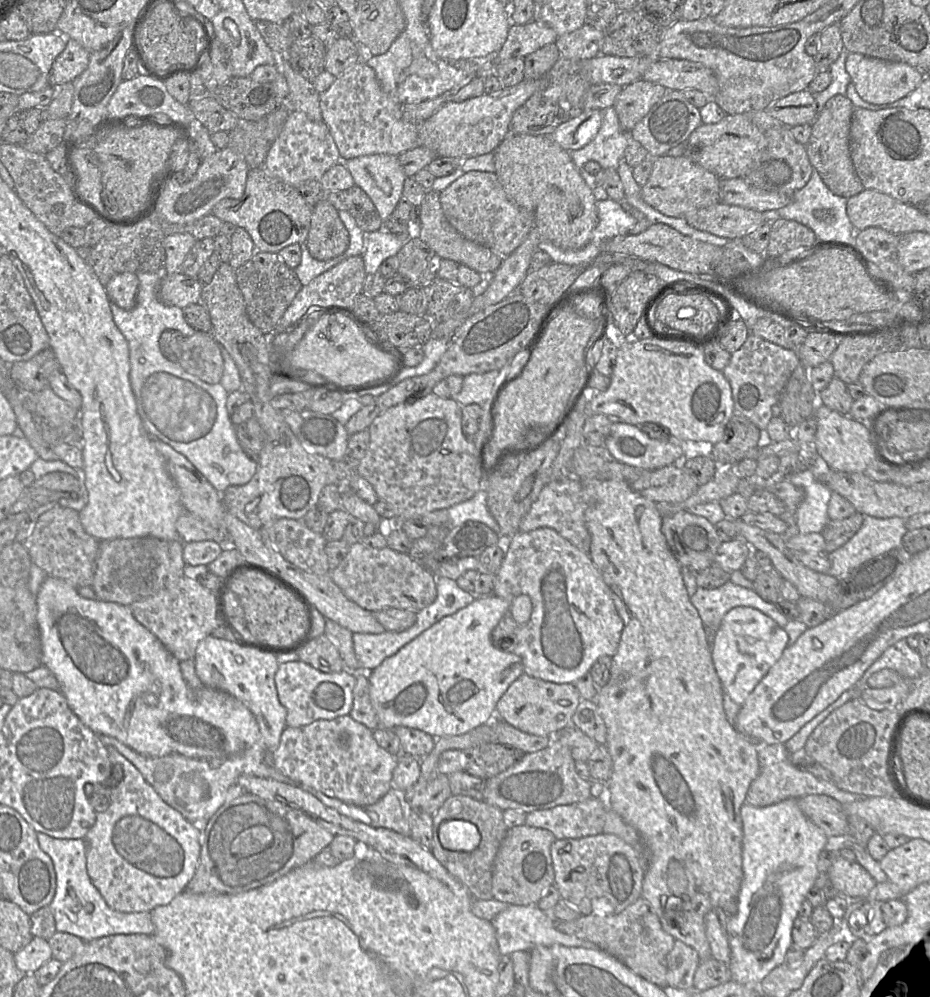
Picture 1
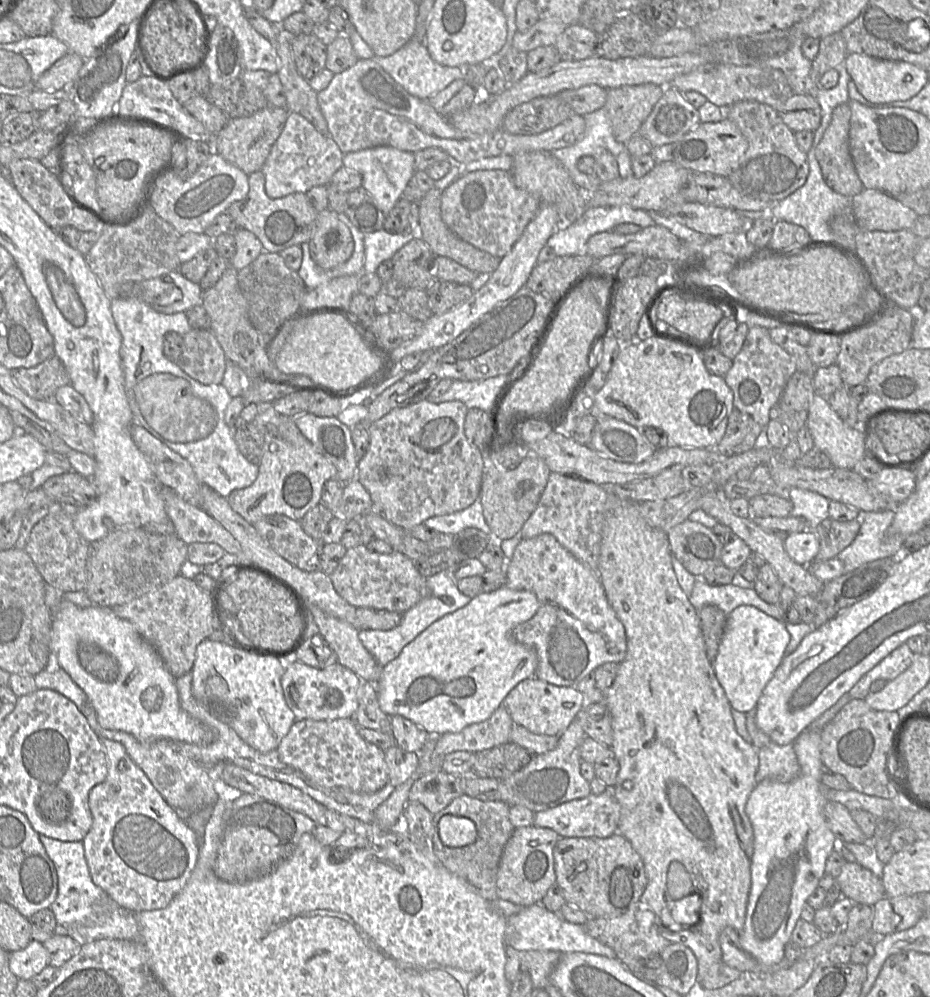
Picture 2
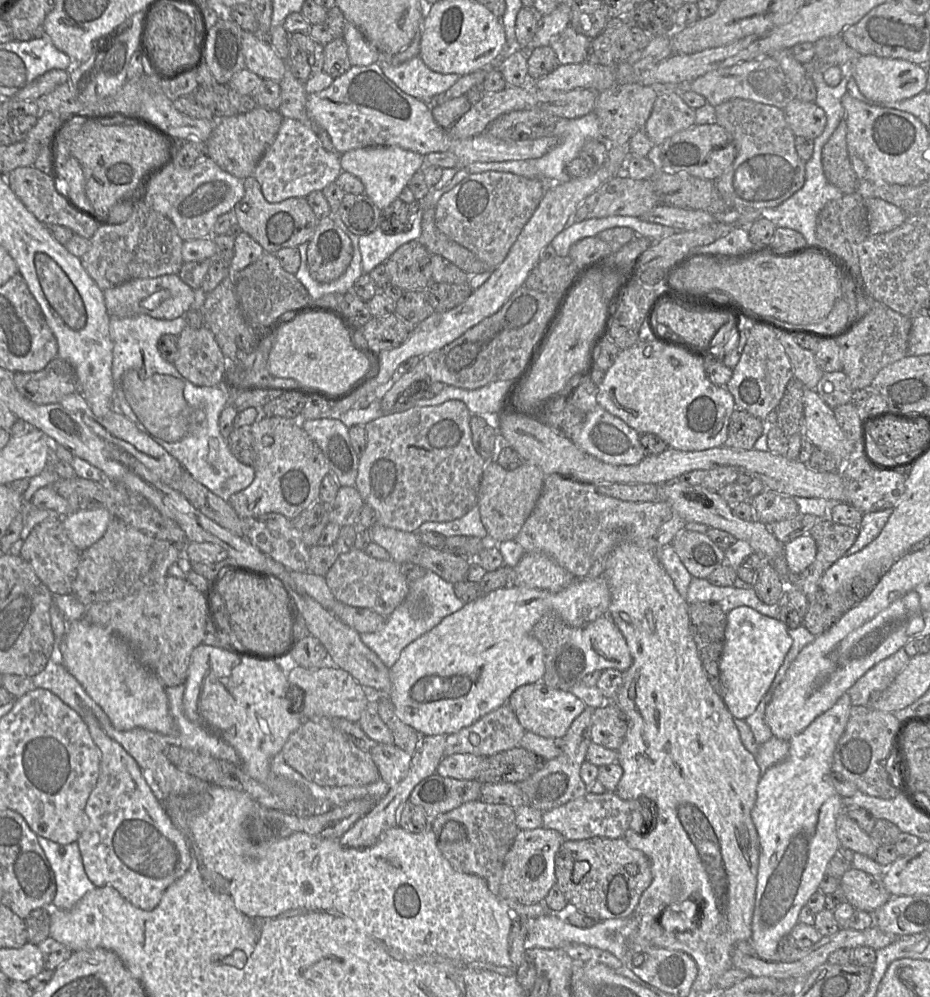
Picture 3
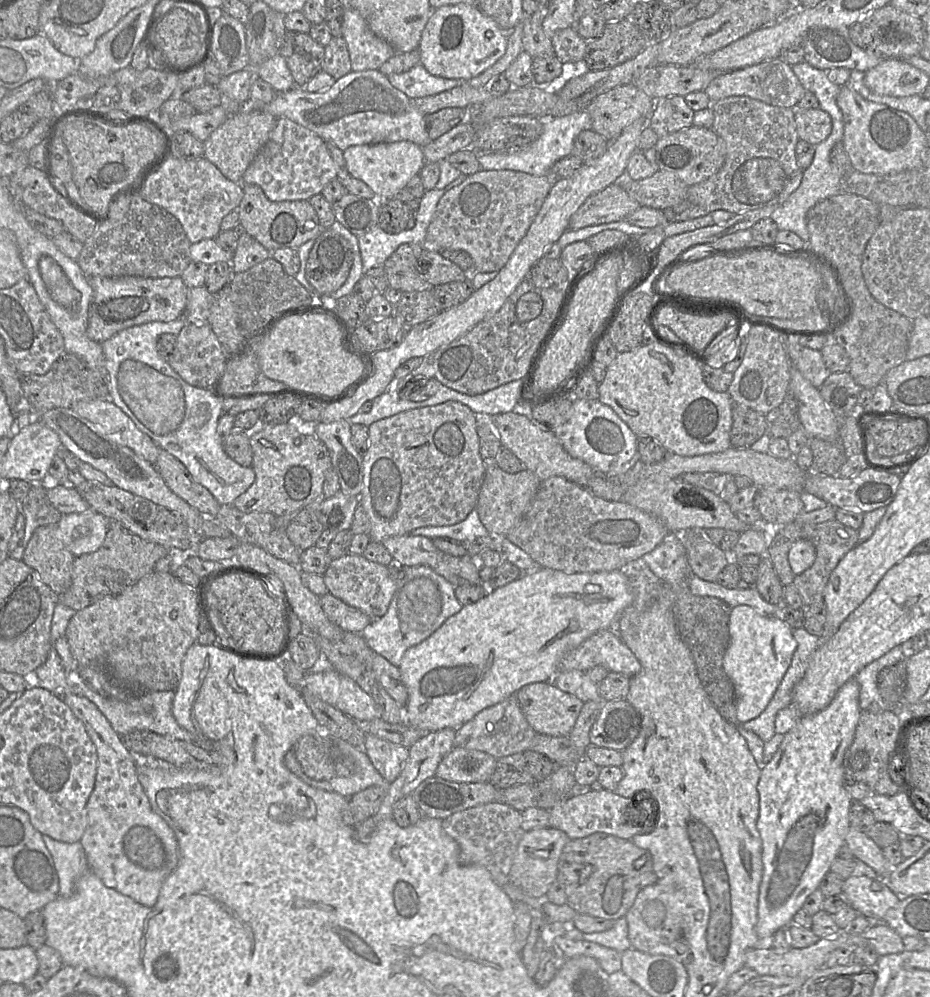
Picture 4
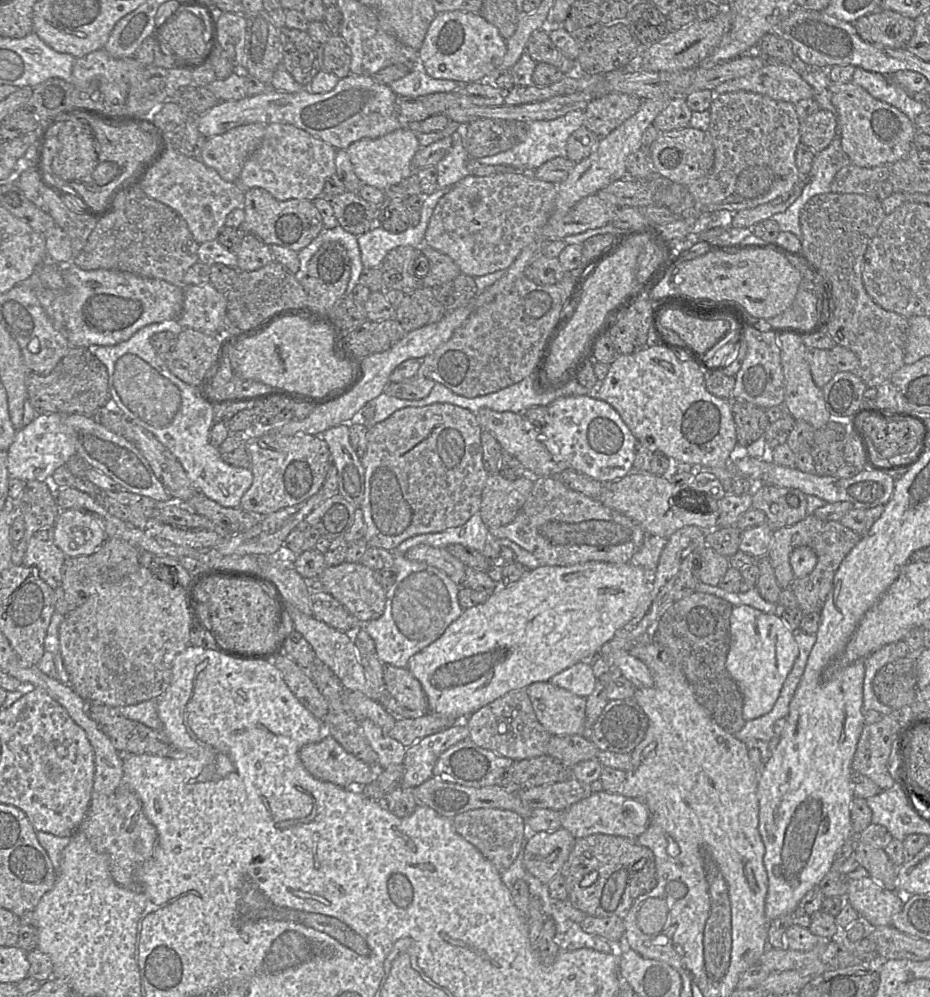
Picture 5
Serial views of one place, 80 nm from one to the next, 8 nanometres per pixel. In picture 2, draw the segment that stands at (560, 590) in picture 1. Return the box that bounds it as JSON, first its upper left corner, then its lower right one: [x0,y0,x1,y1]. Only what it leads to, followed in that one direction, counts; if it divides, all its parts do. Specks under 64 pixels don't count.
[504,533,627,687]

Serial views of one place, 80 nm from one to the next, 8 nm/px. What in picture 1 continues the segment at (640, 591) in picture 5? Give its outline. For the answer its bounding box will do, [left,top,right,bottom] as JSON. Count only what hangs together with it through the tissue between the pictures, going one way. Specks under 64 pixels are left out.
[365,594,532,739]

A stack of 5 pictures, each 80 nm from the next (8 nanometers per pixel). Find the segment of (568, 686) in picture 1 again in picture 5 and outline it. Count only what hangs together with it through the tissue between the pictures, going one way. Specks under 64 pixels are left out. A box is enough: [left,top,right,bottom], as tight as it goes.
[525,681,588,736]

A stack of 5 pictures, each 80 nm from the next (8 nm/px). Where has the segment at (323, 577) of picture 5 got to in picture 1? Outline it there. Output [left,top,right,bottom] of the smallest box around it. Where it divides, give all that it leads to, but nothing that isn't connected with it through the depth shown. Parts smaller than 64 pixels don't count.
[330,541,437,611]

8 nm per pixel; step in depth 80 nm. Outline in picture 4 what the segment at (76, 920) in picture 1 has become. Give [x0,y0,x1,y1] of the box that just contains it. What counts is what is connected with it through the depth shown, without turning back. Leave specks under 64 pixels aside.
[42,835,89,897]

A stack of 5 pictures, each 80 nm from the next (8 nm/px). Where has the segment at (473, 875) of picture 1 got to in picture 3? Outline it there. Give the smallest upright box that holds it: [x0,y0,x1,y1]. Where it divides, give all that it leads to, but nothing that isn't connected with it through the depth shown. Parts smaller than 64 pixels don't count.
[431,799,519,897]

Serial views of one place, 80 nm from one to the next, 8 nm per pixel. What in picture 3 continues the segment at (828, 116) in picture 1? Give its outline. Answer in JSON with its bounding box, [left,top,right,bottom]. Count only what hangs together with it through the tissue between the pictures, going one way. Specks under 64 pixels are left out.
[822,119,859,194]

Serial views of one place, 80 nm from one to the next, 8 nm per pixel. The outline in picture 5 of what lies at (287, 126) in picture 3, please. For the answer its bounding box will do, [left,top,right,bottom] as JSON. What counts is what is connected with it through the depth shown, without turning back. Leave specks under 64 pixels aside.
[237,123,336,201]

